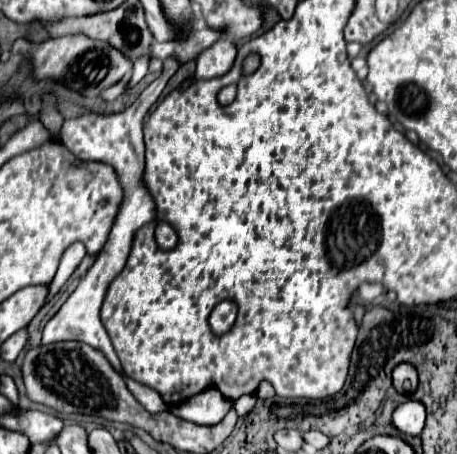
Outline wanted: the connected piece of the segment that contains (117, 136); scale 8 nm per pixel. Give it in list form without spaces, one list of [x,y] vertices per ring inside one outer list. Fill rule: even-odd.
[[[166,59],[162,75],[158,77],[158,83],[150,83],[126,111],[122,111],[118,115],[110,115],[110,117],[86,113],[86,115],[80,115],[76,119],[66,119],[62,129],[60,129],[60,141],[80,161],[100,161],[100,163],[106,163],[106,165],[114,167],[114,171],[118,175],[118,181],[122,185],[122,191],[124,191],[124,199],[122,199],[120,209],[116,213],[116,219],[114,219],[114,225],[110,229],[108,241],[104,243],[100,255],[96,255],[94,265],[80,279],[78,287],[64,301],[64,305],[58,309],[58,313],[46,323],[46,327],[42,331],[42,345],[76,339],[76,341],[82,341],[82,343],[88,343],[88,345],[100,349],[106,355],[106,359],[112,363],[112,367],[122,371],[120,361],[118,361],[118,357],[112,349],[110,337],[108,337],[102,321],[100,321],[100,307],[102,307],[108,285],[112,283],[112,279],[116,279],[116,275],[122,273],[122,269],[128,261],[136,231],[142,229],[148,223],[156,223],[156,203],[152,201],[152,195],[150,195],[150,191],[144,183],[144,167],[146,167],[144,151],[146,149],[144,149],[144,139],[142,139],[142,123],[144,123],[144,115],[148,113],[148,109],[160,97],[158,95],[158,85],[166,85],[166,81],[176,73],[178,67],[180,65],[174,59]]]

